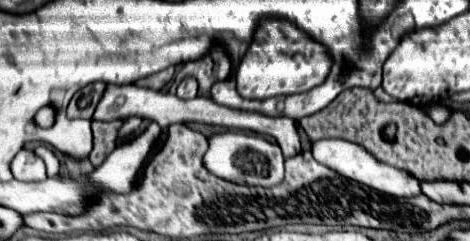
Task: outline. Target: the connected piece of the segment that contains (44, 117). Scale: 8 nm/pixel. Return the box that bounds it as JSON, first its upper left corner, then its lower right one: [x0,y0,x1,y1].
[34,106,54,128]

